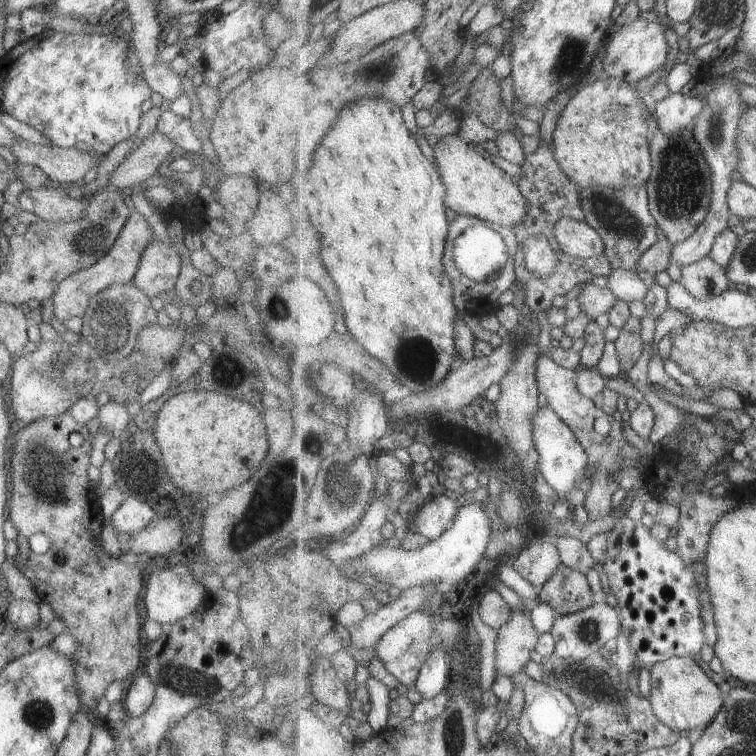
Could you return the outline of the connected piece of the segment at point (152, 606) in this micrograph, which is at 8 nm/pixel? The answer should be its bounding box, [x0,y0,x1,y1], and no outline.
[144,566,207,625]

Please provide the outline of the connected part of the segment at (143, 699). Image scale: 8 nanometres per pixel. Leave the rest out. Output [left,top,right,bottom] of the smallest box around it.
[123,671,155,717]

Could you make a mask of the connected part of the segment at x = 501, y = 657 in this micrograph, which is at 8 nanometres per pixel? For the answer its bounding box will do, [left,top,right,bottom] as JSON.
[495,603,542,679]

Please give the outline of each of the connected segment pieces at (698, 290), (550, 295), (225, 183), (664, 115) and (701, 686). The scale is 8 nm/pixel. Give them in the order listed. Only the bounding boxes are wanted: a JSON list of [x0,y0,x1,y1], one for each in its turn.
[[680,255,730,300],[513,247,614,315],[214,175,258,220],[654,92,700,136],[650,657,724,737]]

